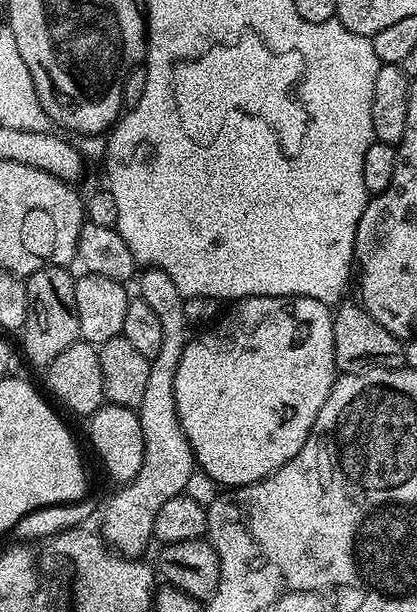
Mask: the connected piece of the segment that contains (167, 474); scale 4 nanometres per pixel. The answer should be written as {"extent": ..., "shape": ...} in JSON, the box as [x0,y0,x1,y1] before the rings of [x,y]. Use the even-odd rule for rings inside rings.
{"extent":[100,267,196,557],"shape":[[[147,267],[137,276],[137,294],[160,317],[160,353],[150,360],[148,369],[148,386],[144,388],[144,401],[136,408],[140,429],[144,429],[144,465],[140,465],[140,473],[130,483],[121,484],[118,492],[104,503],[102,527],[100,534],[107,547],[120,555],[138,557],[154,539],[156,513],[172,497],[183,494],[188,485],[188,477],[196,470],[194,454],[190,448],[188,437],[180,425],[180,417],[176,413],[176,397],[174,396],[174,378],[180,365],[180,357],[188,342],[188,324],[184,317],[186,299],[176,289],[176,284],[164,269]]]}

